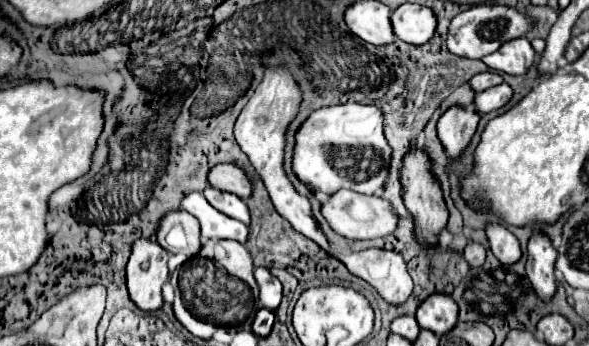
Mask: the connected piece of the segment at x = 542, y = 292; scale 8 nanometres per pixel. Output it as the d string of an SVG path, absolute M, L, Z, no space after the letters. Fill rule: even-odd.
M535 235L529 241L527 279L531 281L535 295L545 303L551 301L557 291L557 283L555 283L555 275L553 275L555 257L557 257L557 251L553 249L549 237Z

